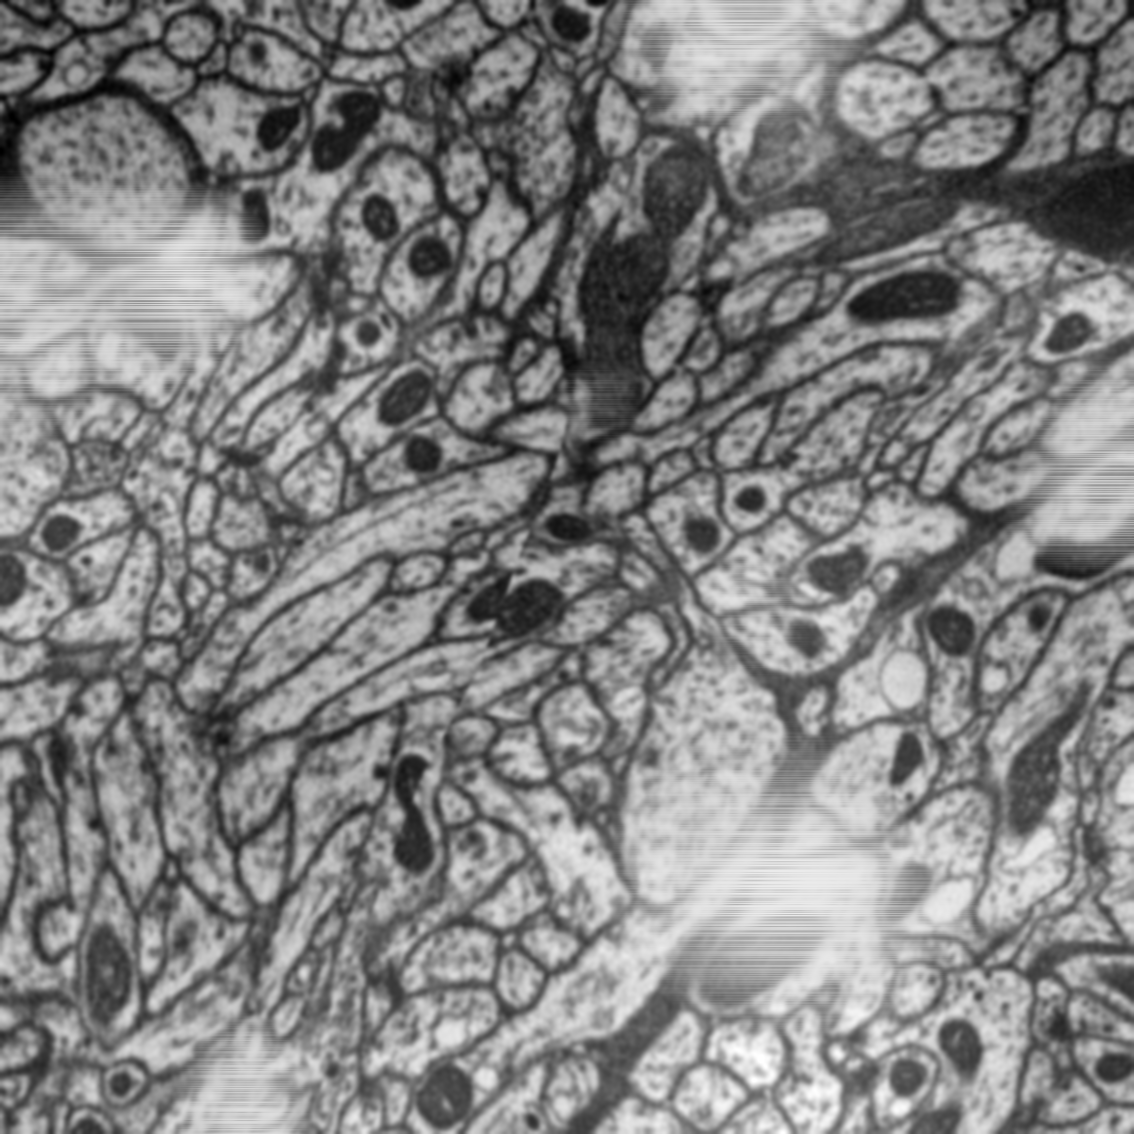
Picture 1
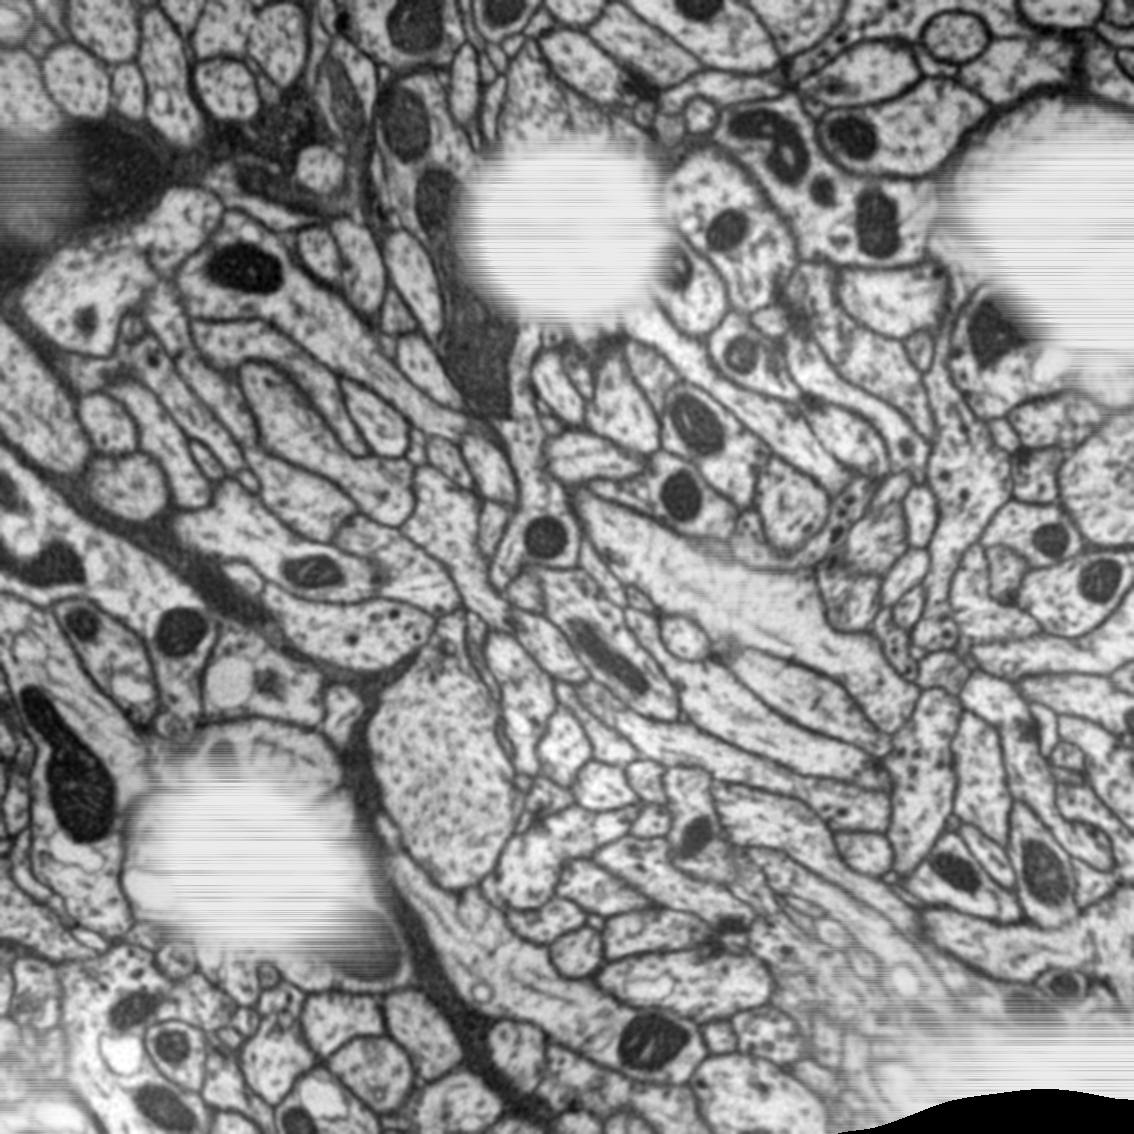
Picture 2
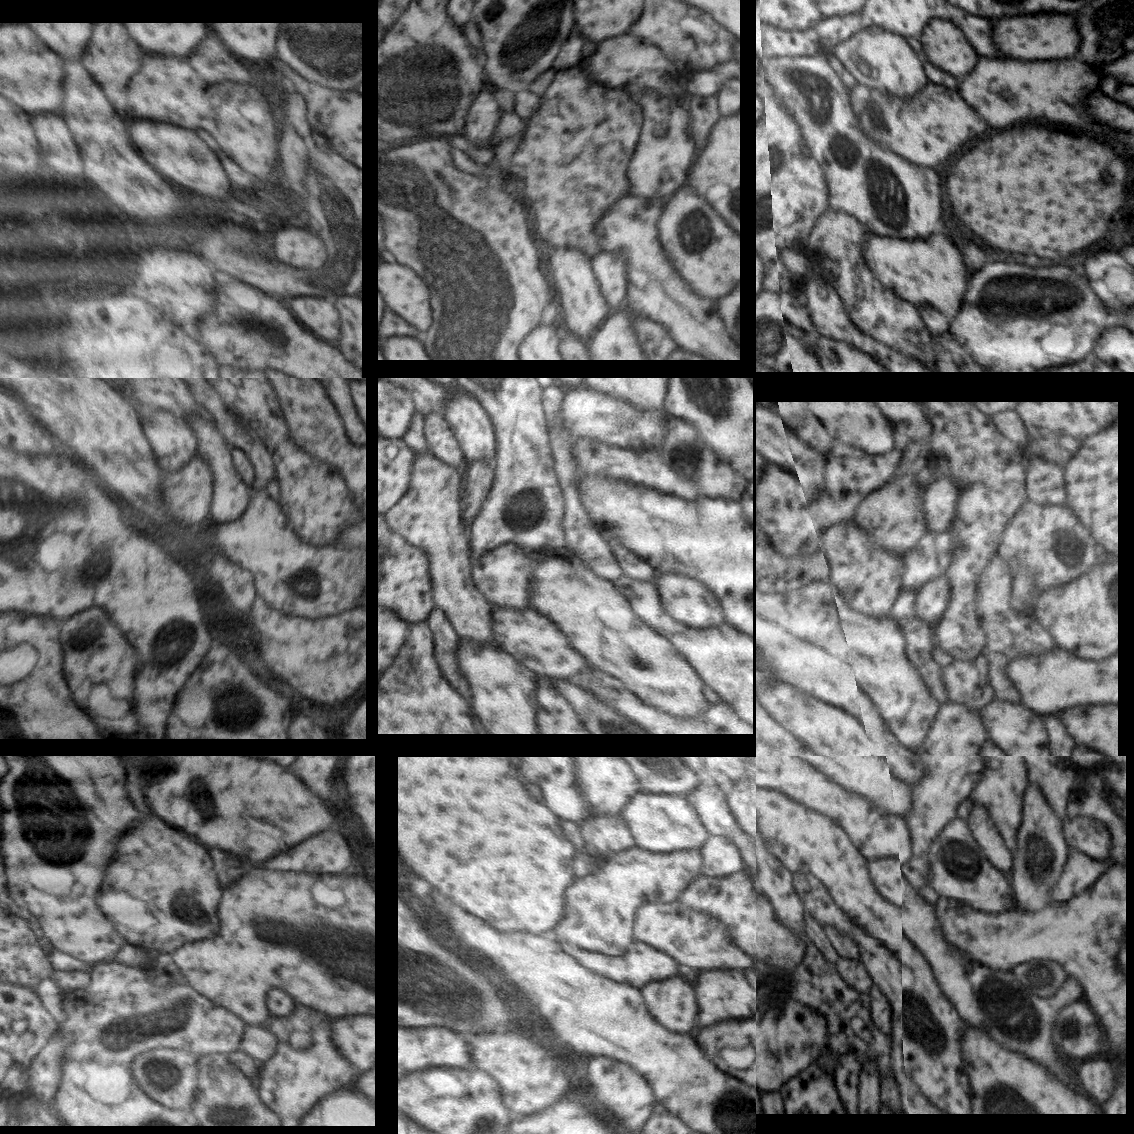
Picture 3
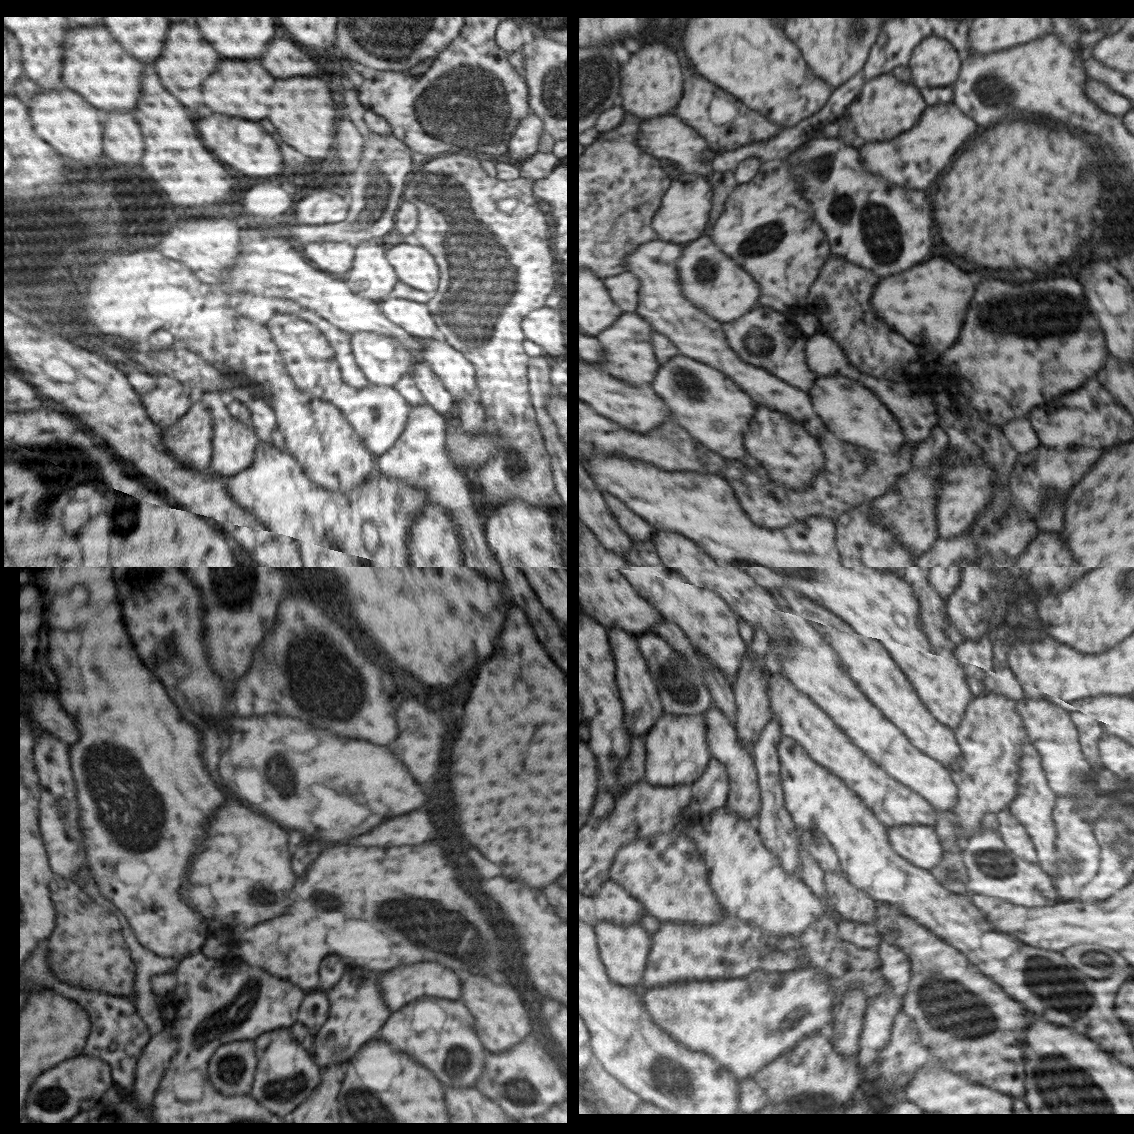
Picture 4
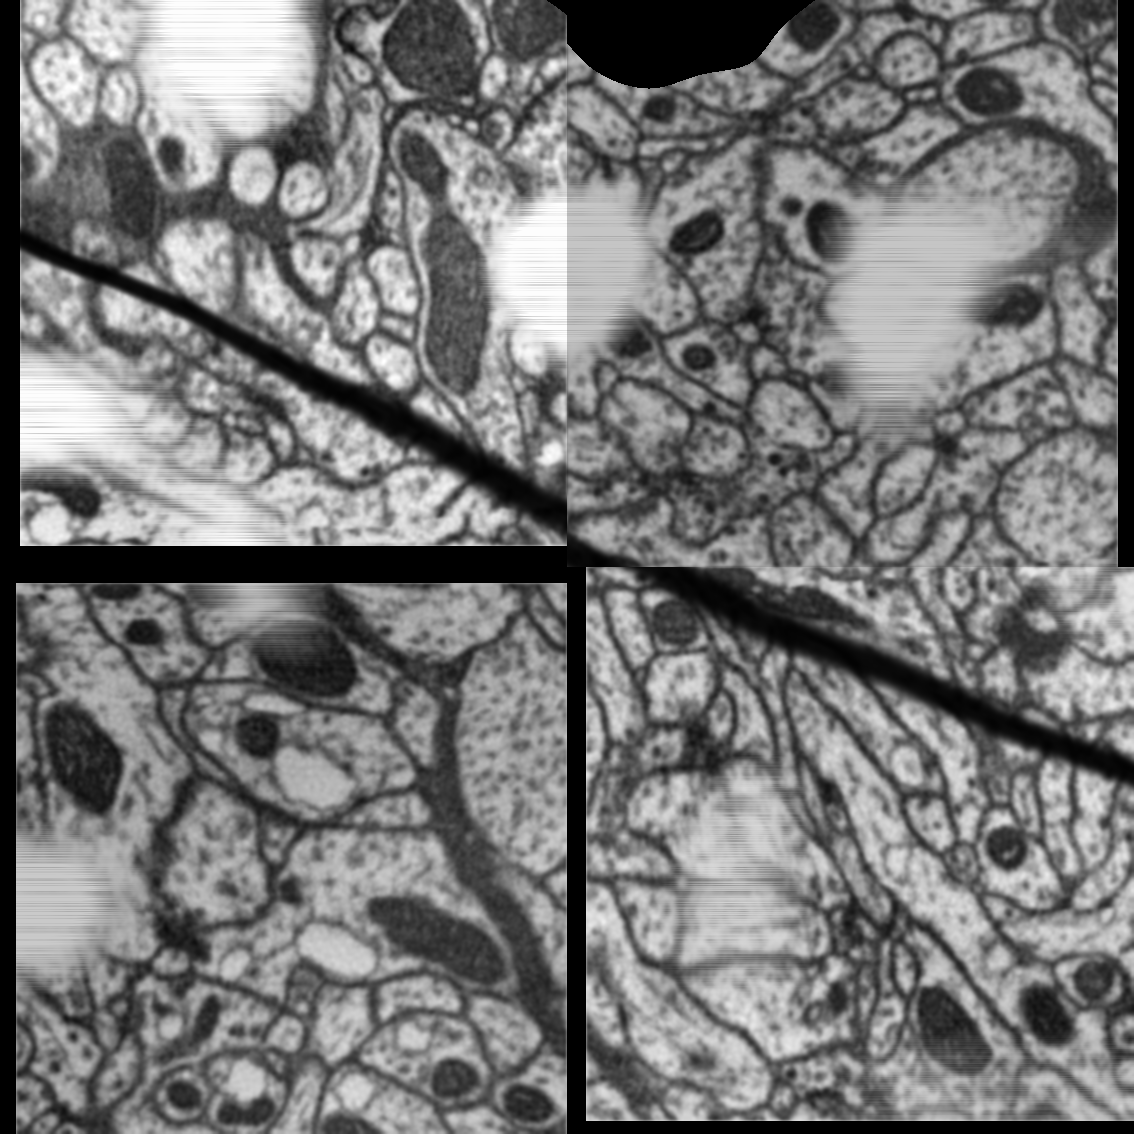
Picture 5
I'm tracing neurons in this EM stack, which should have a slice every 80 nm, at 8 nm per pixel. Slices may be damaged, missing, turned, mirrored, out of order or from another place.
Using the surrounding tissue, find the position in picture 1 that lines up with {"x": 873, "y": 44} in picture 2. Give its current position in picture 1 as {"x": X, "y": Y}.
{"x": 260, "y": 36}

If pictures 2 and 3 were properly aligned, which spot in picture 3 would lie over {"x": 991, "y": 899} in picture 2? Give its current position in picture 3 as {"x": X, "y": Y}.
{"x": 985, "y": 891}

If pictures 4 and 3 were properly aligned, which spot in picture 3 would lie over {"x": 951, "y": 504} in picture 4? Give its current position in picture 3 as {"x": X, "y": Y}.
{"x": 943, "y": 490}

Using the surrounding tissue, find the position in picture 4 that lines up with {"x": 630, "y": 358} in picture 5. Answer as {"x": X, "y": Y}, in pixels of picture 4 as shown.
{"x": 694, "y": 339}

